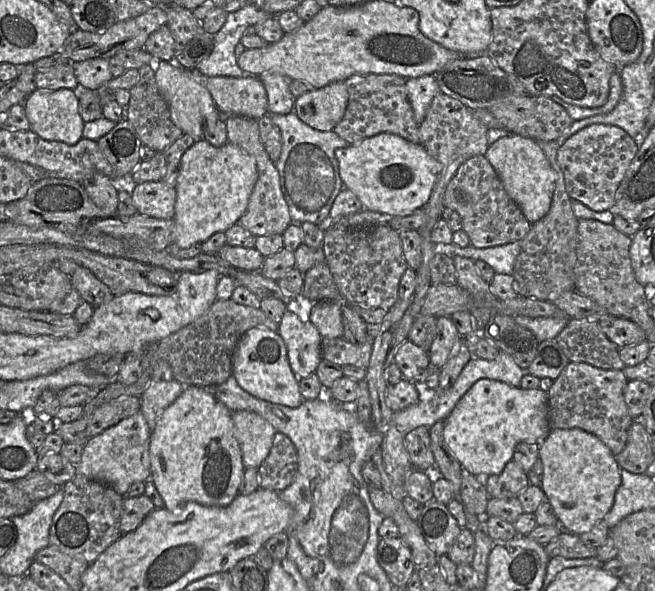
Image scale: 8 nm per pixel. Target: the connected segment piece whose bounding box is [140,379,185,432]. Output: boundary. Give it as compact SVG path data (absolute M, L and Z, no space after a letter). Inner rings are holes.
M151 379L140 396L140 411L152 432L158 419L183 392L184 386L176 380L161 381Z

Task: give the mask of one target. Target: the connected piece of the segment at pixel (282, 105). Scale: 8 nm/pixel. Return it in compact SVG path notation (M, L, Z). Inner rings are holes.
M265 72L261 75L255 76L259 77L267 92L268 113L285 115L294 111L296 98L292 95L290 91L289 79L291 78L273 72Z

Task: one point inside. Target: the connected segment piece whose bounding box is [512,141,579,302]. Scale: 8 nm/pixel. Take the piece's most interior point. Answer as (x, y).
(544, 269)

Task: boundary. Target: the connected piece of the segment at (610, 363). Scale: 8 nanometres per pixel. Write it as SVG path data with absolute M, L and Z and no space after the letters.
M585 318L569 319L555 341L570 362L583 362L604 370L624 370L619 347L603 333L598 323Z

